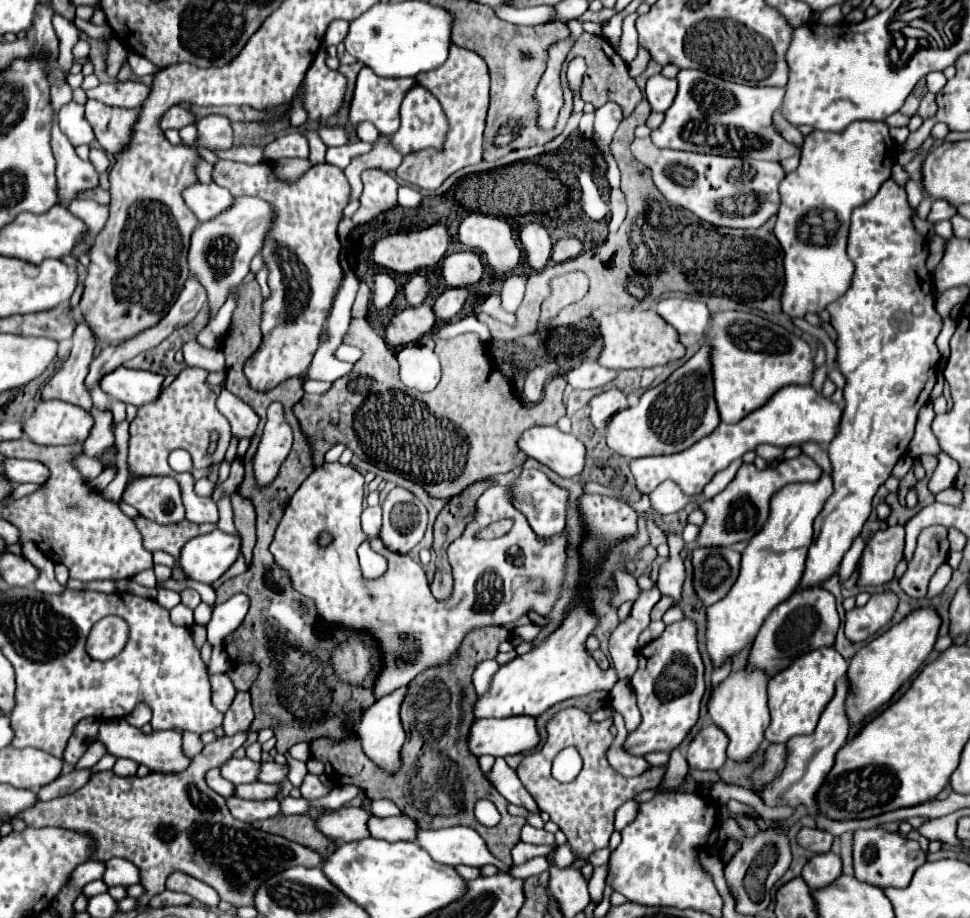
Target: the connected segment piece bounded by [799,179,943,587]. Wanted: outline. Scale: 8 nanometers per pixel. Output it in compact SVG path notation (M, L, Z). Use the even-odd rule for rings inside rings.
M887 179L879 193L863 207L857 207L851 215L851 229L849 229L849 241L847 241L847 255L849 259L853 261L855 265L855 275L853 275L853 281L851 281L851 287L847 289L847 293L843 297L839 297L837 301L833 301L831 305L827 305L827 311L831 315L831 325L835 327L839 339L837 339L837 367L839 371L845 375L845 409L843 409L843 419L841 419L841 427L839 427L839 433L837 437L833 439L833 443L829 443L829 459L831 459L831 465L833 465L833 485L835 485L835 493L827 499L827 503L823 505L823 511L817 515L815 523L813 523L813 545L809 547L809 555L807 555L807 563L805 563L805 573L801 577L801 587L815 587L815 585L821 585L823 581L827 581L831 575L837 573L839 565L841 565L841 559L843 555L851 549L855 537L861 533L861 527L863 523L867 521L869 513L871 513L871 499L875 495L875 491L887 481L887 477L891 475L891 469L895 467L895 463L907 453L907 447L909 447L909 441L913 439L913 429L915 429L915 421L917 421L917 413L919 409L929 401L929 395L935 387L935 375L937 375L937 365L939 365L939 359L941 359L941 353L935 345L935 339L941 331L941 325L943 325L943 319L941 315L937 313L935 309L935 295L933 295L933 285L931 285L931 273L925 265L927 261L927 255L929 255L929 249L927 249L927 239L915 229L913 225L913 217L915 217L915 209L907 203L907 193L901 185L897 185L893 179Z

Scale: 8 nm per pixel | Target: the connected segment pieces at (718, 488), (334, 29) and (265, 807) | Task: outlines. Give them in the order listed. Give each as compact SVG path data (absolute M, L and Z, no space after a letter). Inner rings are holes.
M737 459L737 461L733 461L725 471L717 473L717 475L713 477L713 481L709 481L709 483L705 485L703 497L705 497L705 499L713 499L717 493L721 493L721 491L731 483L731 479L735 477L735 473L737 473L737 469L739 469L741 465L743 465L743 461Z
M333 21L333 25L329 25L327 33L325 33L325 45L339 45L345 41L345 33L349 31L349 23L347 21Z
M229 797L227 799L229 811L235 819L245 823L255 823L261 819L269 819L279 813L279 801L277 799L265 799L265 801L245 801L241 797Z

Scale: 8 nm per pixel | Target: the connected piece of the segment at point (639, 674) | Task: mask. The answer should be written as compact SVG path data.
M681 619L667 625L661 637L645 645L639 653L639 667L631 677L631 687L639 695L639 711L643 715L641 725L631 731L623 743L623 749L635 757L645 757L655 751L671 753L689 735L699 719L699 705L705 695L703 661L697 651L695 623Z

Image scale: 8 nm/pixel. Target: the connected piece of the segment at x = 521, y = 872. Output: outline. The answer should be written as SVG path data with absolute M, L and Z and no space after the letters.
M535 857L535 859L523 863L521 867L513 867L509 873L513 873L513 877L523 877L523 879L527 879L527 877L539 875L539 873L543 873L543 871L547 871L547 869L549 869L547 859L545 859L545 857Z

